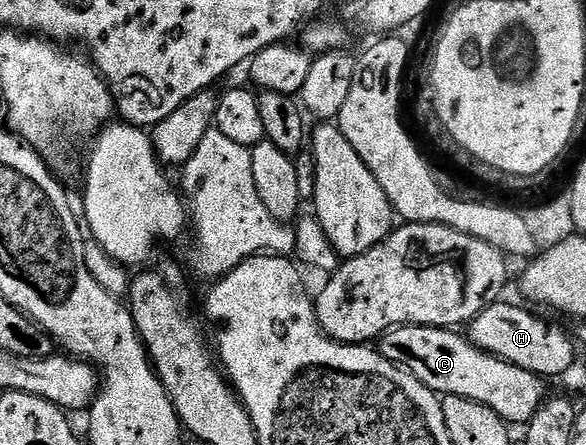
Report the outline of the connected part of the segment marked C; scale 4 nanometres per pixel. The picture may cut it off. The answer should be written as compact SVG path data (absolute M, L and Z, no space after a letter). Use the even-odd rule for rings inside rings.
M400 325L383 333L376 342L376 348L384 359L395 362L407 369L420 383L424 383L434 393L448 397L463 397L469 401L480 403L496 415L500 415L502 420L511 426L525 426L532 419L532 415L541 407L542 402L547 400L547 382L543 378L536 376L532 371L524 371L524 367L516 367L507 361L499 361L496 355L485 353L483 349L478 349L470 341L469 336L460 334L453 328L437 329L427 325Z

